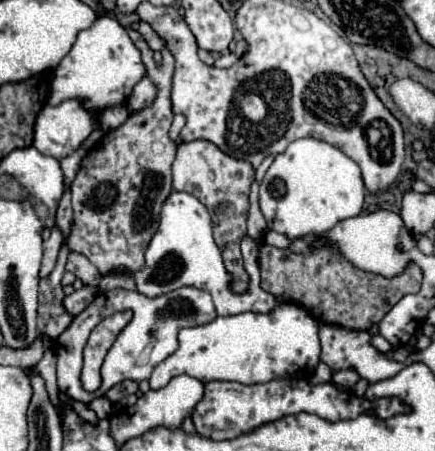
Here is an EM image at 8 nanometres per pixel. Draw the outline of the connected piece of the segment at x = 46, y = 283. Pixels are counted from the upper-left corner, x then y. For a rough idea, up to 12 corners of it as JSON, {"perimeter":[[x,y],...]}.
{"perimeter":[[62,244],[54,272],[40,280],[38,330],[56,340],[72,322],[62,306]]}

